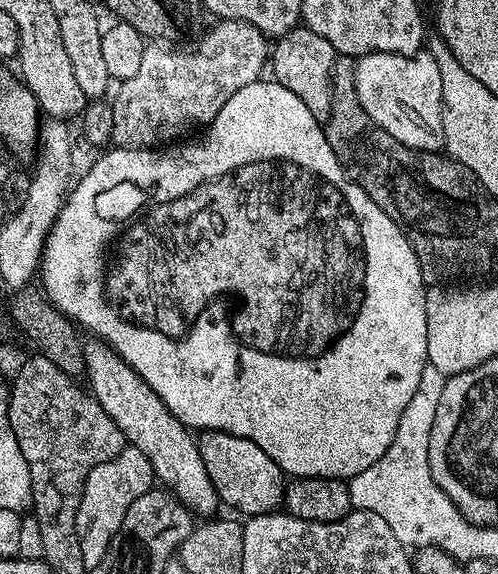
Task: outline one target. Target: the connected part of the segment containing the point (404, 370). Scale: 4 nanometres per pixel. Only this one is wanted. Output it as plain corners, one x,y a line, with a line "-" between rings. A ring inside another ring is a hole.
259,80
248,84
248,88
240,88
240,92
236,92
236,96
232,96
232,100
228,100
228,104
220,108
220,112
208,123
205,130
206,135
199,142
183,141
181,144
170,144
165,148
148,150
110,148
99,153
97,155
99,158
87,168
86,175
82,179
79,177
73,183
72,189
67,193
66,201
62,204
62,210
58,213
58,218
46,235
40,259
41,293
58,313
77,324
83,331
91,330
94,333
91,335
95,339
111,346
147,382
152,392
156,392
156,396
164,400
168,412
172,412
172,416
176,416
176,420
180,420
180,424
184,424
191,431
219,430
228,432
232,436
252,440
252,444
260,444
260,448
264,448
264,452
268,452
268,456
276,460
282,473
290,478
341,478
343,480
355,478
360,472
364,472
364,468
372,468
372,464
376,464
376,460
380,460
380,456
388,452
396,436
396,428
400,428
400,416
404,416
404,408
408,408
416,388
420,388
422,374
428,365
426,358
428,320
425,314
427,287
422,281
416,252
410,247
410,241
404,236
402,229
375,204
372,196
368,196
368,192
364,192
364,188
355,184
350,175
343,170
342,165
336,160
336,152
332,152
332,144
328,144
323,123
318,122
316,116
312,116
312,112
304,108
304,103
297,96
292,96
292,92
288,92
288,88
284,88
279,82

